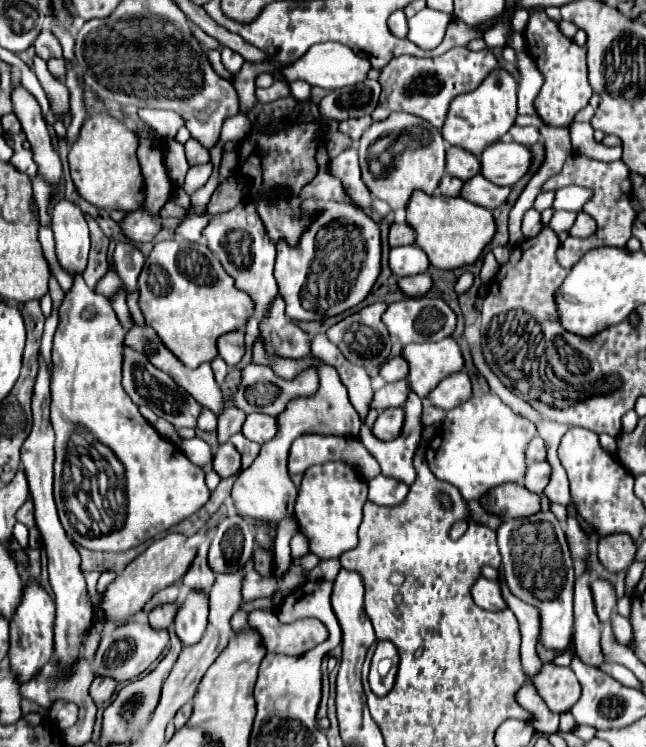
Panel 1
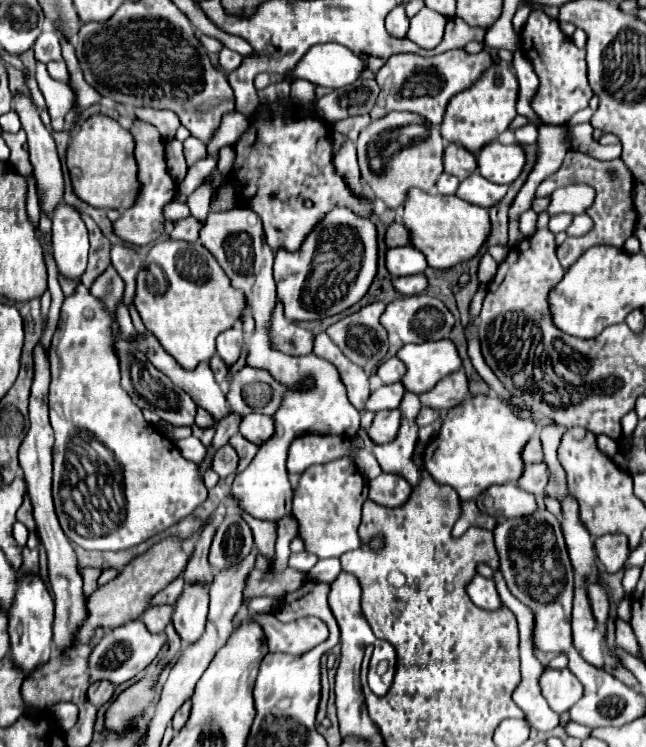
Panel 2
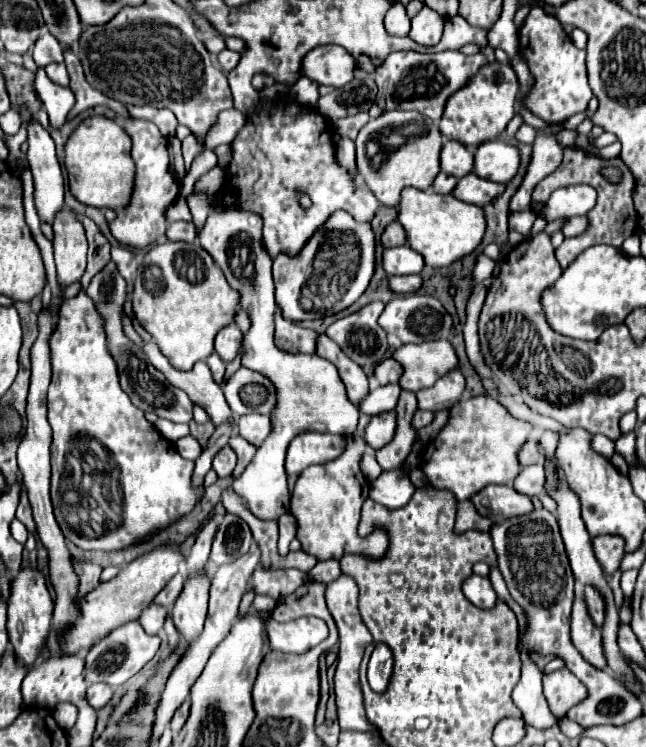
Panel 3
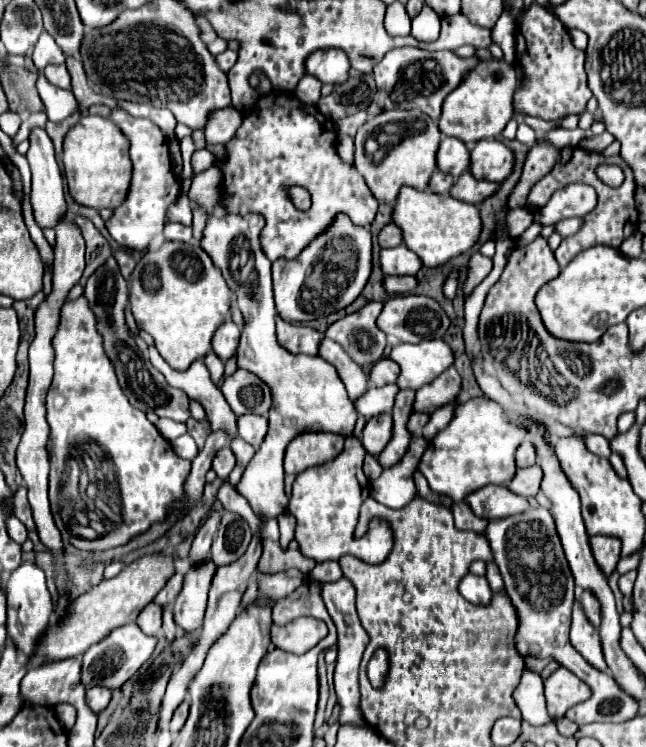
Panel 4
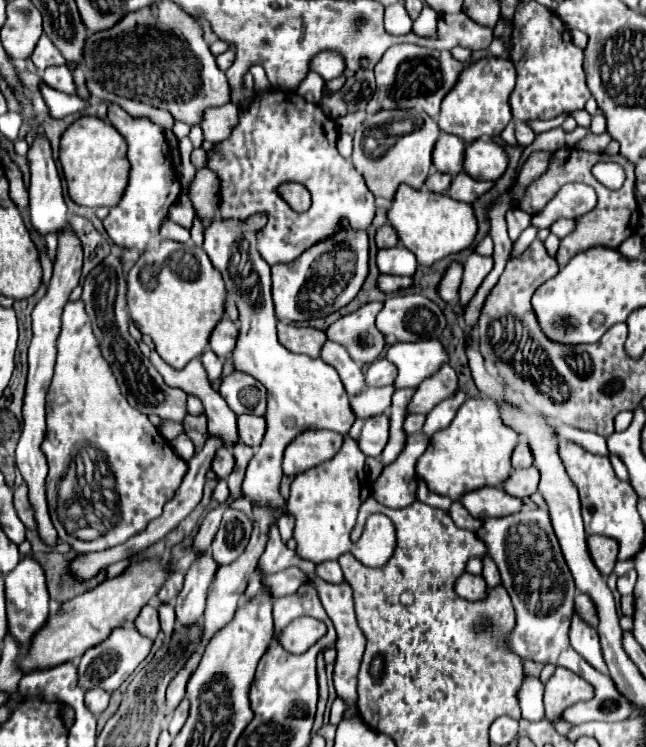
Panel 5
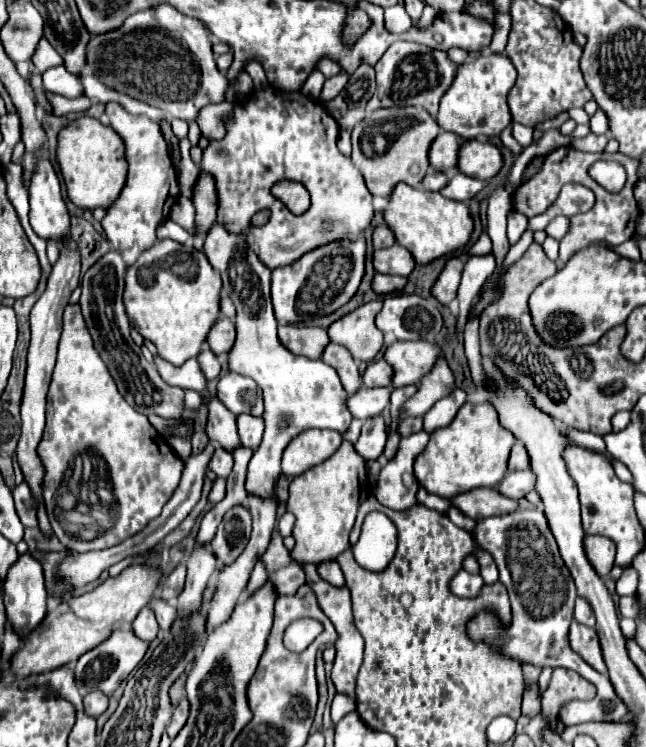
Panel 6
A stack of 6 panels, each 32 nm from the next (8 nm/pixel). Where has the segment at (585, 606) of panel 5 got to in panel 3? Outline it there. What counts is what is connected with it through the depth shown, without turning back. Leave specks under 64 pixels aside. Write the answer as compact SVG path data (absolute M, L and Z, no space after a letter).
M584 586L584 598L586 598L588 612L590 612L594 624L602 626L604 624L604 618L606 618L606 602L604 602L604 596L594 586Z

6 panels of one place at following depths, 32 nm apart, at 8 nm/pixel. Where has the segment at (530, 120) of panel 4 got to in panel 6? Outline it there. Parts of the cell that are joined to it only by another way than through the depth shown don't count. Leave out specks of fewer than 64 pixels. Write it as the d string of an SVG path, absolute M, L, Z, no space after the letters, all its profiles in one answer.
M563 112L561 114L559 114L557 117L552 118L550 120L546 120L542 123L538 123L534 129L539 129L542 131L548 131L551 129L556 129L556 128L560 128L561 125L566 122L569 119L569 114L568 112Z

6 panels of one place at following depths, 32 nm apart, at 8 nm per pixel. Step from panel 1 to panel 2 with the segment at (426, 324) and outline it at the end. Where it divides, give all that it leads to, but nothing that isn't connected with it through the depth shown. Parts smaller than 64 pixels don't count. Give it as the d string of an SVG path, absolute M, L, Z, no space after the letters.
M418 294L412 298L398 298L386 306L386 312L382 314L380 322L388 330L388 334L396 334L402 344L420 344L426 340L442 340L448 338L450 330L454 328L454 316L452 312L444 306L442 300L428 296L428 294Z

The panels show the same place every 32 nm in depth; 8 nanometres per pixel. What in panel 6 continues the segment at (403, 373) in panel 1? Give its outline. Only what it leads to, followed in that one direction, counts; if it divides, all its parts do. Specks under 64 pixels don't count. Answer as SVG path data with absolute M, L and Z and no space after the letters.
M374 360L364 370L364 386L376 388L376 386L390 386L392 384L392 366L386 360Z

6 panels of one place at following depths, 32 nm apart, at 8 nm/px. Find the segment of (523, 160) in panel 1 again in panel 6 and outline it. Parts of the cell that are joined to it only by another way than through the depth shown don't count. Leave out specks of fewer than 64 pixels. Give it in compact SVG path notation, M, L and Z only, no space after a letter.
M484 138L468 140L460 148L458 170L476 180L490 180L504 166L504 158L498 146Z

